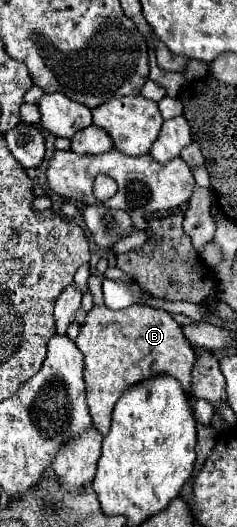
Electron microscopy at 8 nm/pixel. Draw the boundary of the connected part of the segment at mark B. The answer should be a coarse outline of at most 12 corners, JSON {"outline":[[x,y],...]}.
{"outline":[[94,305],[76,345],[102,435],[118,397],[168,373],[190,391],[194,349],[164,309]]}

